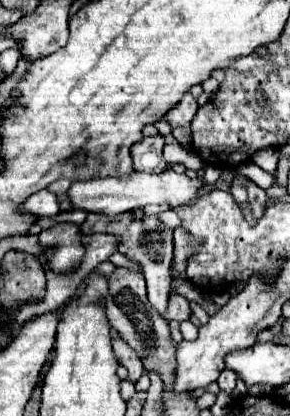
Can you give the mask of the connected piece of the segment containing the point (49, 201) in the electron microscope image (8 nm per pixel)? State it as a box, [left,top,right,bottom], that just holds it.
[22,189,60,217]

